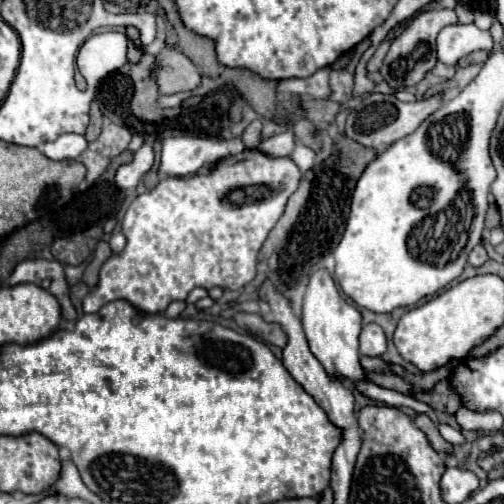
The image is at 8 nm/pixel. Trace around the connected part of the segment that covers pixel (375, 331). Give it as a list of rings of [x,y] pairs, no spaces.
[[[365,324],[359,336],[359,352],[363,356],[381,356],[387,352],[387,336],[379,324]]]

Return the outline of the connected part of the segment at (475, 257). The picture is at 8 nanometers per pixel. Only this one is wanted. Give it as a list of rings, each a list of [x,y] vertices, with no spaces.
[[[475,246],[473,248],[473,252],[469,254],[469,266],[473,266],[473,268],[479,268],[481,264],[485,264],[487,262],[487,252],[485,252],[485,248],[483,246]]]

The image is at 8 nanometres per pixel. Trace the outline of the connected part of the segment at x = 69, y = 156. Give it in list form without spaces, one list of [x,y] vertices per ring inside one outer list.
[[[63,134],[55,142],[41,146],[41,152],[51,160],[73,160],[87,148],[87,140],[81,134]]]

